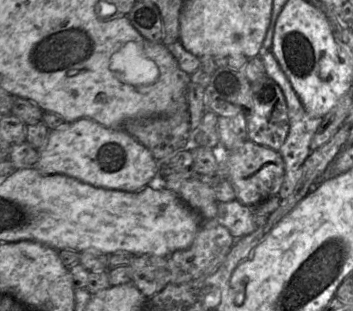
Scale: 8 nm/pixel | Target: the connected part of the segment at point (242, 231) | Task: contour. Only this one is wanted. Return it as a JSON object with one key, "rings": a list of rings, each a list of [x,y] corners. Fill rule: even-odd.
{"rings":[[[238,200],[219,202],[217,209],[217,222],[226,227],[235,239],[252,234],[259,227],[252,208]]]}

